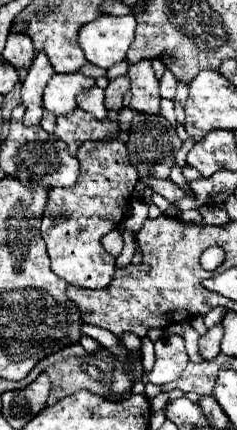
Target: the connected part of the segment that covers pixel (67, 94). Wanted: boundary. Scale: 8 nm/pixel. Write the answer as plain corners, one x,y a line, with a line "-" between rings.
79,72
55,74
43,90
43,106
47,112
55,116
71,114
79,108
77,94
91,90
93,86
95,86
95,78
87,78

